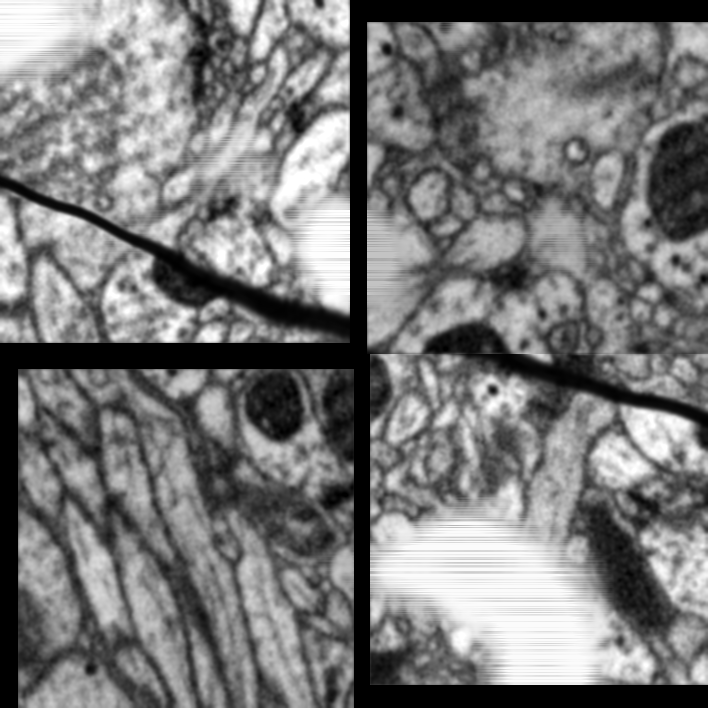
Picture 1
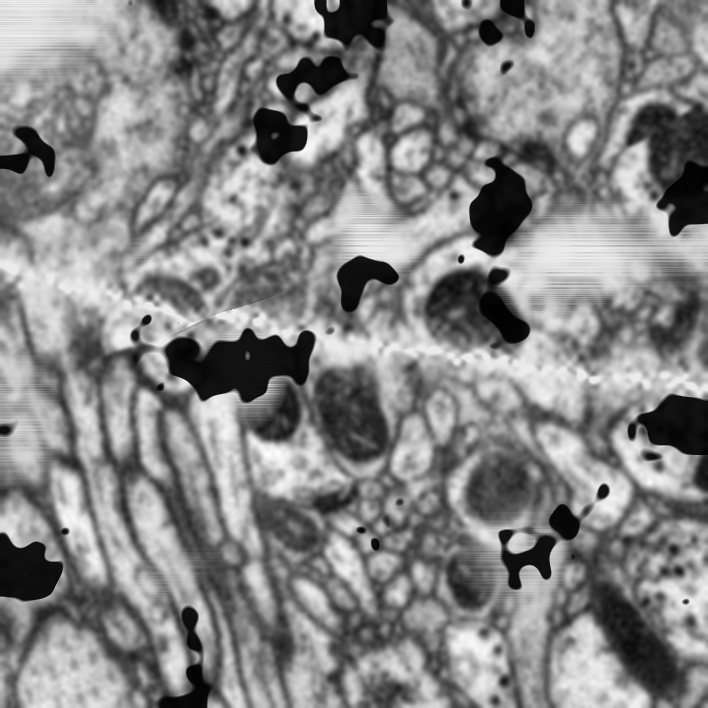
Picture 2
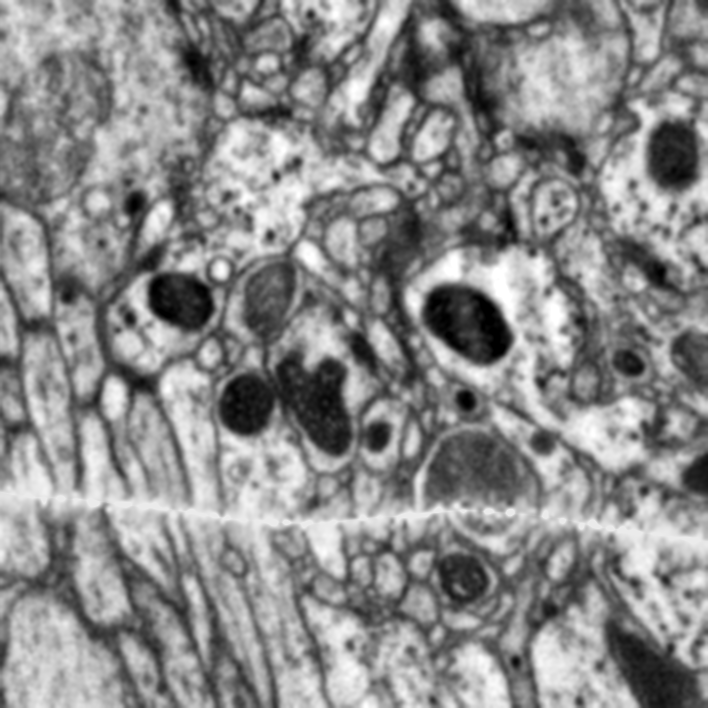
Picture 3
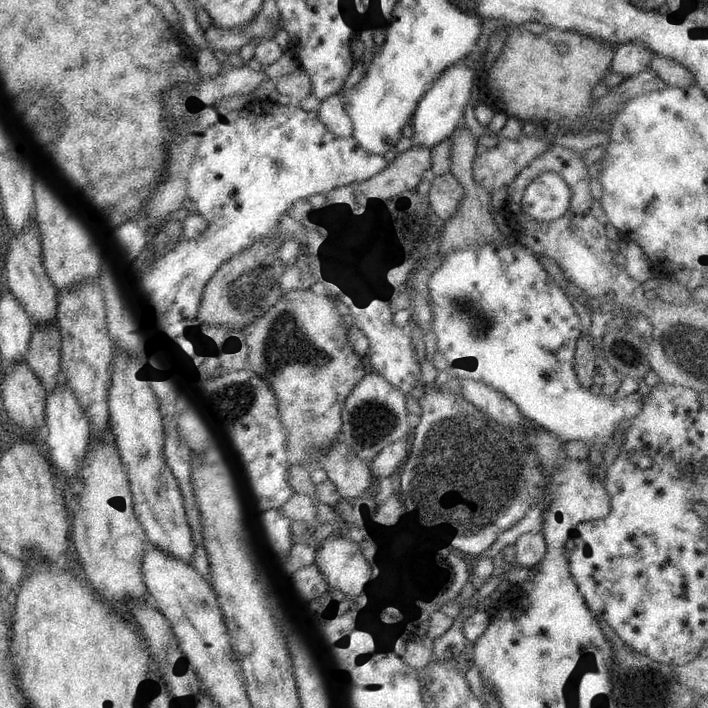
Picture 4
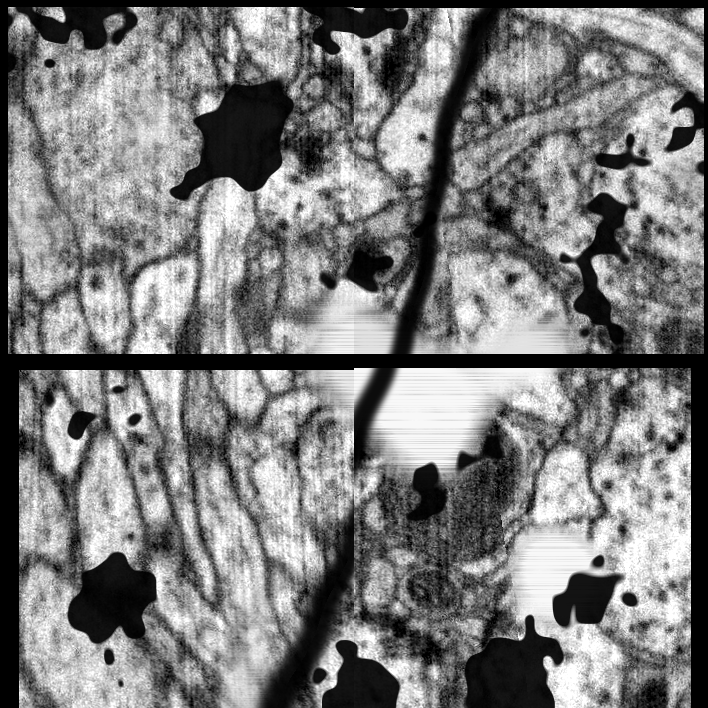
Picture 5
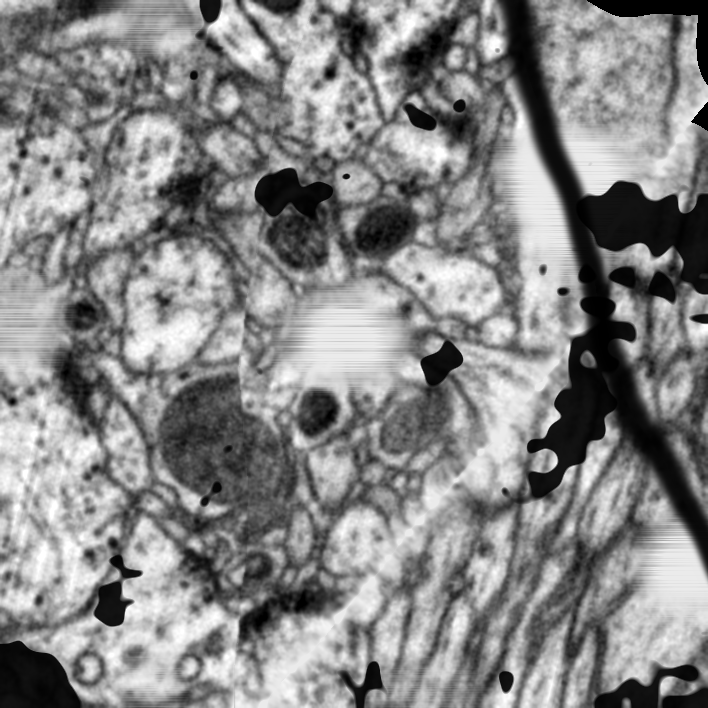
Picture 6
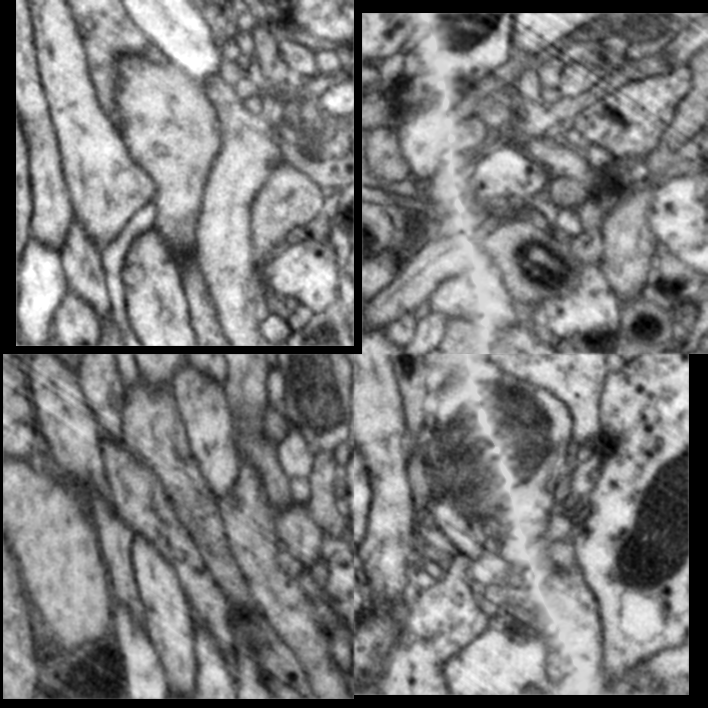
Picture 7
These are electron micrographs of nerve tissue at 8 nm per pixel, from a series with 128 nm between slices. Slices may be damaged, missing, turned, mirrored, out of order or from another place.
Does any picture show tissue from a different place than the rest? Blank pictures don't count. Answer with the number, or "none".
none

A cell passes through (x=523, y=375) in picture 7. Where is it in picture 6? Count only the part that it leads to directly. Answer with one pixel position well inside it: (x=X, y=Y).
(x=127, y=464)

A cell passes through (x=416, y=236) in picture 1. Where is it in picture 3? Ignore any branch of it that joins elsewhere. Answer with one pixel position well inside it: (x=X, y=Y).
(x=385, y=133)

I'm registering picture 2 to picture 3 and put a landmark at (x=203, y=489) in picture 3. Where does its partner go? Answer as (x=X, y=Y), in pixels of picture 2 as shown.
(x=234, y=484)

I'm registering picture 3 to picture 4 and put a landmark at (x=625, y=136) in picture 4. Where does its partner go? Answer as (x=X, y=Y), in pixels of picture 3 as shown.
(x=627, y=143)

